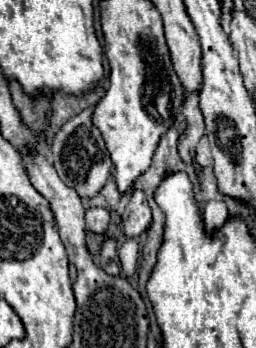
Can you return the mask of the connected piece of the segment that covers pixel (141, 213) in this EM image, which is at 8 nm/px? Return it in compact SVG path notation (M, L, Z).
M142 190L132 192L128 206L122 212L122 232L128 238L136 238L140 236L148 226L150 226L152 214L148 208L148 202L144 198Z

